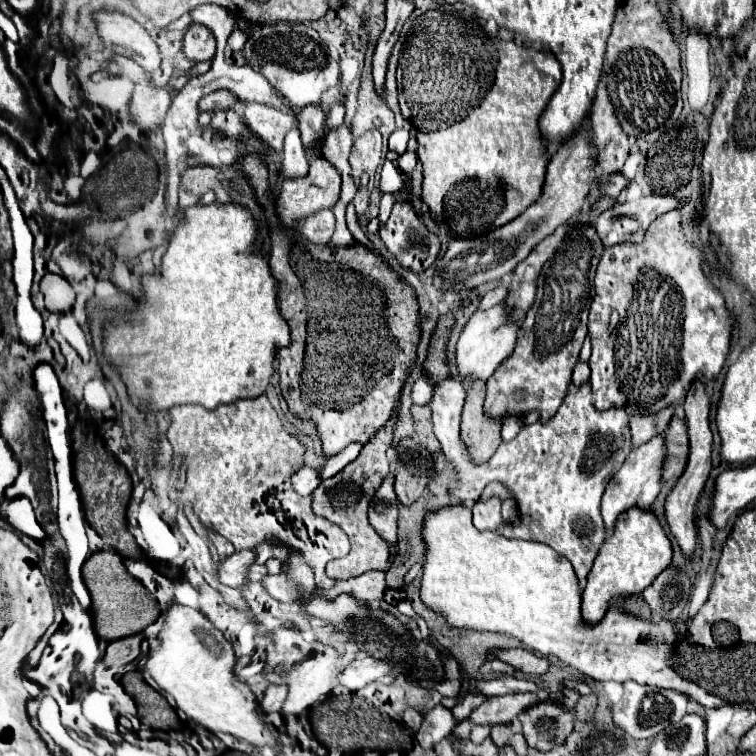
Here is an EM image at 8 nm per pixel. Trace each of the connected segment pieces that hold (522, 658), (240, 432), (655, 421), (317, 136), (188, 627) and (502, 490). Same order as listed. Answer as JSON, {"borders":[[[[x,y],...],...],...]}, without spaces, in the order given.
{"borders":[[[[514,648],[514,650],[502,650],[498,652],[498,658],[512,664],[516,670],[524,674],[546,674],[552,666],[548,658],[542,658],[534,652],[528,652],[524,648]]],[[[266,394],[252,400],[238,400],[234,404],[222,404],[214,410],[206,410],[198,404],[184,404],[170,408],[172,424],[168,428],[168,440],[174,448],[174,460],[188,460],[186,486],[178,494],[182,502],[192,502],[196,516],[202,524],[224,538],[228,538],[236,552],[254,548],[262,542],[276,542],[290,550],[300,550],[308,564],[314,566],[316,586],[318,590],[334,586],[338,580],[326,576],[326,564],[338,556],[346,556],[350,552],[350,542],[342,528],[334,526],[330,520],[316,516],[312,512],[312,496],[300,496],[292,488],[292,474],[304,466],[304,444],[292,436],[276,410],[272,408]]],[[[666,406],[666,410],[660,410],[660,414],[636,414],[630,418],[632,428],[632,446],[640,446],[642,442],[648,442],[652,436],[666,430],[670,424],[670,418],[674,414],[674,406]]],[[[306,106],[298,114],[298,128],[302,134],[302,142],[306,150],[322,148],[326,140],[326,124],[324,124],[324,112],[318,106]]],[[[180,604],[170,606],[158,642],[158,650],[152,652],[140,672],[176,698],[180,714],[204,724],[210,732],[228,732],[254,746],[280,748],[296,744],[296,738],[264,720],[256,694],[234,672],[236,654],[232,644],[200,610]]],[[[494,482],[484,489],[479,500],[486,500],[493,495],[498,496],[502,501],[511,497],[509,490],[503,484]]]]}

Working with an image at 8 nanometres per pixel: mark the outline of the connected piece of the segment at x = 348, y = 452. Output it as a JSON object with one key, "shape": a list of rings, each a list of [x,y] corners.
{"shape":[[[348,444],[342,452],[338,452],[336,456],[330,456],[322,468],[322,478],[330,478],[338,474],[346,464],[350,464],[360,454],[360,450],[362,450],[362,444]]]}

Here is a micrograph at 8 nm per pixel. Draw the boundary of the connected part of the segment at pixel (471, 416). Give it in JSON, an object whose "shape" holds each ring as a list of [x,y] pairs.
{"shape":[[[474,382],[474,390],[468,392],[464,412],[462,412],[462,440],[470,446],[470,454],[476,462],[486,462],[494,456],[498,444],[502,442],[500,418],[488,418],[484,414],[486,382]]]}

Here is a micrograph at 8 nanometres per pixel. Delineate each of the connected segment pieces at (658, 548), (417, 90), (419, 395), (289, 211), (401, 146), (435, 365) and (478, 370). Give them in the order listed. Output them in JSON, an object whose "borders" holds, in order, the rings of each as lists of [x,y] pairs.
{"borders":[[[[630,508],[618,516],[614,532],[606,536],[600,552],[594,560],[594,566],[588,574],[588,584],[582,592],[582,616],[586,622],[596,624],[606,614],[612,598],[642,594],[646,586],[670,564],[672,560],[672,542],[664,532],[656,514],[648,508]]],[[[434,8],[434,10],[424,12],[422,16],[418,16],[412,22],[412,26],[404,38],[404,44],[402,44],[402,54],[400,54],[396,78],[398,78],[398,100],[400,100],[402,114],[404,114],[404,118],[410,118],[414,128],[418,130],[418,142],[420,142],[418,158],[424,164],[422,200],[428,204],[428,208],[436,220],[448,222],[448,228],[456,238],[482,236],[482,234],[510,222],[520,212],[524,212],[532,202],[538,200],[538,196],[542,194],[542,182],[546,178],[546,164],[548,164],[546,142],[540,134],[538,120],[540,120],[546,104],[550,102],[552,94],[556,92],[556,88],[560,86],[560,80],[562,80],[560,62],[552,54],[536,52],[524,44],[516,44],[514,40],[504,42],[498,34],[488,34],[476,18],[462,18],[458,12],[452,12],[448,8]]],[[[422,377],[412,388],[412,400],[415,405],[426,405],[432,396],[435,383],[427,377]]],[[[318,156],[316,160],[310,162],[310,172],[304,178],[292,178],[292,180],[284,180],[282,182],[282,192],[278,194],[278,202],[276,202],[276,212],[278,218],[282,220],[282,224],[286,226],[294,226],[296,222],[300,222],[302,218],[324,210],[324,208],[332,208],[338,198],[340,198],[340,174],[336,168],[330,166],[330,162],[322,156]]],[[[396,128],[390,136],[390,150],[396,150],[398,154],[402,154],[406,150],[406,144],[408,144],[408,130]]],[[[454,314],[440,316],[438,326],[436,326],[436,332],[434,332],[432,342],[430,342],[428,358],[426,358],[426,362],[424,362],[426,374],[428,374],[436,384],[442,382],[442,380],[446,380],[446,378],[450,376],[448,362],[446,362],[446,344],[448,344],[452,326],[454,326]]],[[[498,304],[490,310],[478,310],[468,324],[464,326],[458,346],[456,346],[456,364],[462,378],[472,376],[472,380],[488,380],[492,372],[514,352],[516,336],[522,322],[510,322],[510,314],[506,314],[506,306]]]]}

